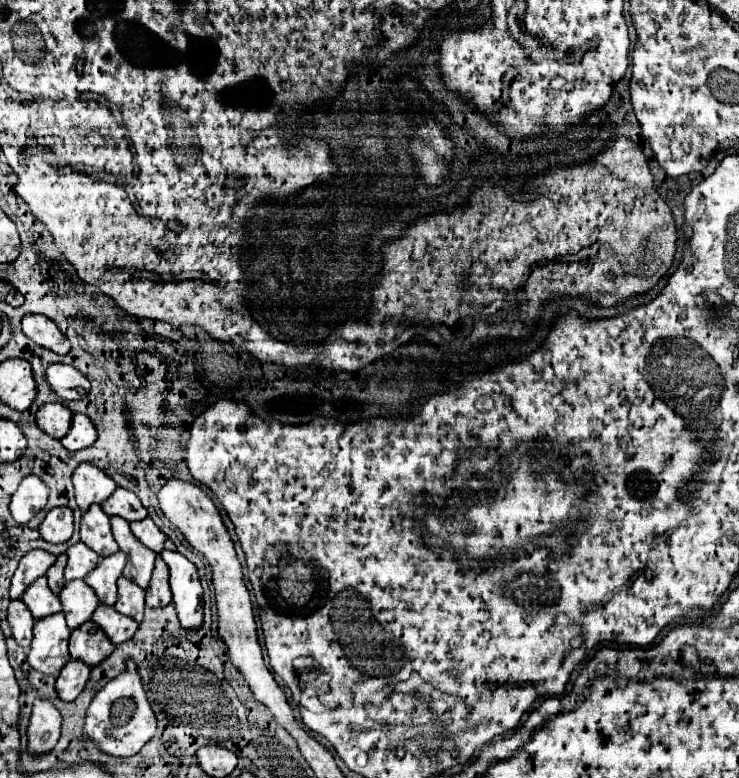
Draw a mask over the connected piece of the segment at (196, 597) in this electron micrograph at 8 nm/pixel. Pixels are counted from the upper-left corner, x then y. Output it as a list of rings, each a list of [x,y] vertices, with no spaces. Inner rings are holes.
[[[163,551],[161,557],[169,565],[169,585],[179,623],[187,631],[197,631],[203,623],[203,589],[197,577],[197,569],[177,551]]]

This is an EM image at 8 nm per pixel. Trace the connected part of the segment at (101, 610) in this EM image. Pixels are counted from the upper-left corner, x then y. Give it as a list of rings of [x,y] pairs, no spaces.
[[[99,605],[91,619],[103,629],[103,633],[107,635],[107,639],[113,645],[129,641],[139,627],[133,619],[129,619],[125,615],[119,615],[113,607],[107,607],[107,605]]]

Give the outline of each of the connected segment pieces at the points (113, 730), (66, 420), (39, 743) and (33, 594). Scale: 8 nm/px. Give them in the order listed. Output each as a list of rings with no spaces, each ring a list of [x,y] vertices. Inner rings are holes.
[[[127,665],[127,671],[109,681],[91,701],[83,725],[83,739],[107,755],[113,757],[131,757],[141,751],[141,747],[153,737],[157,729],[155,713],[145,697],[143,683],[139,679],[137,667]]]
[[[45,403],[39,407],[35,423],[53,439],[63,439],[71,427],[71,411],[63,403]]]
[[[37,699],[27,727],[27,751],[31,755],[51,753],[59,741],[61,715],[47,699]]]
[[[39,577],[35,583],[31,583],[21,599],[29,607],[33,619],[43,619],[61,611],[61,601],[49,589],[47,577]]]

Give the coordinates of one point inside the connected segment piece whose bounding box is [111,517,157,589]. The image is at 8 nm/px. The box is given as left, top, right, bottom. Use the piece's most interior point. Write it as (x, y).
(139, 565)

